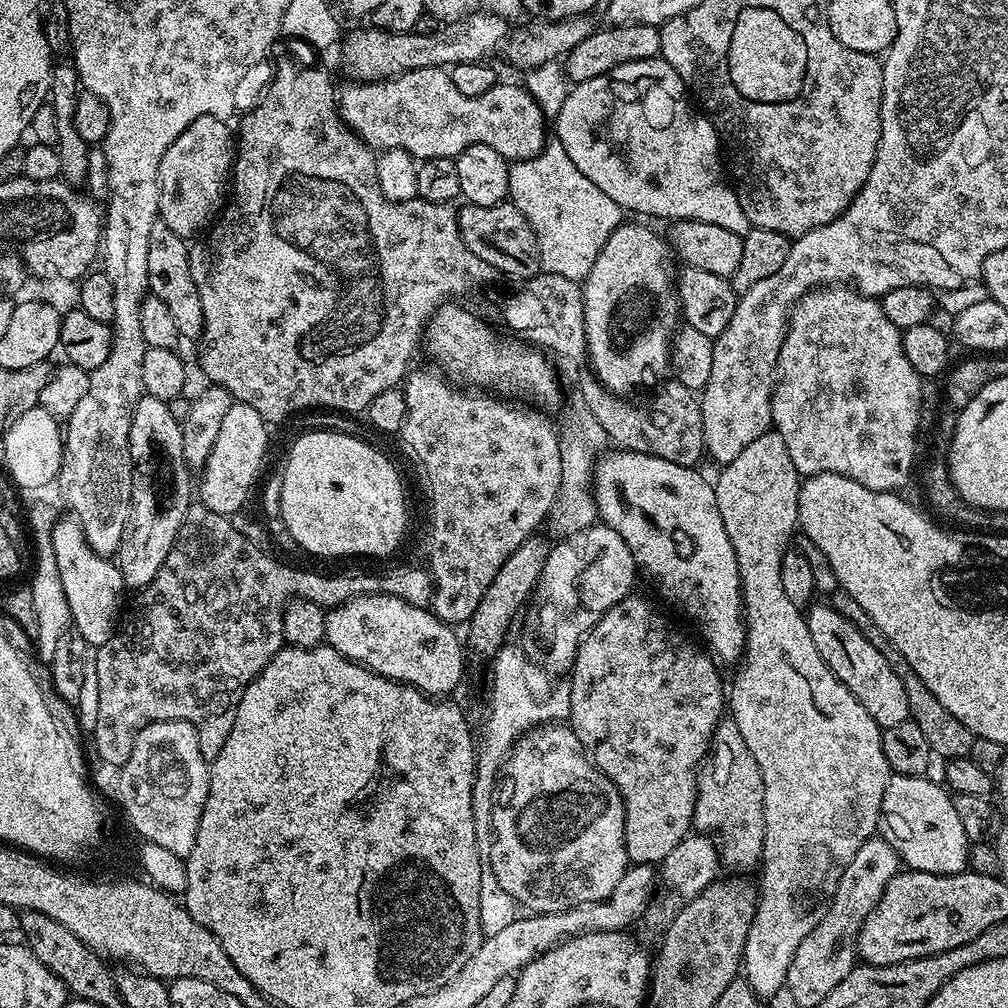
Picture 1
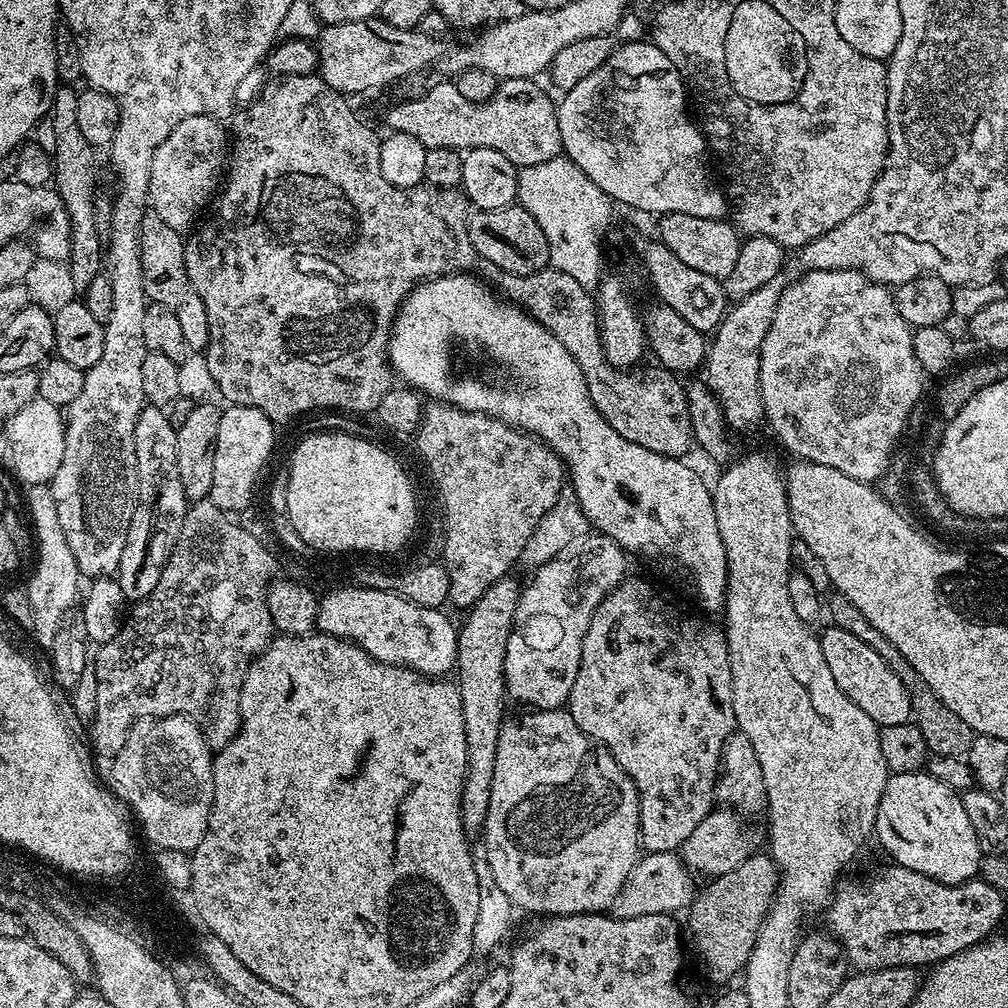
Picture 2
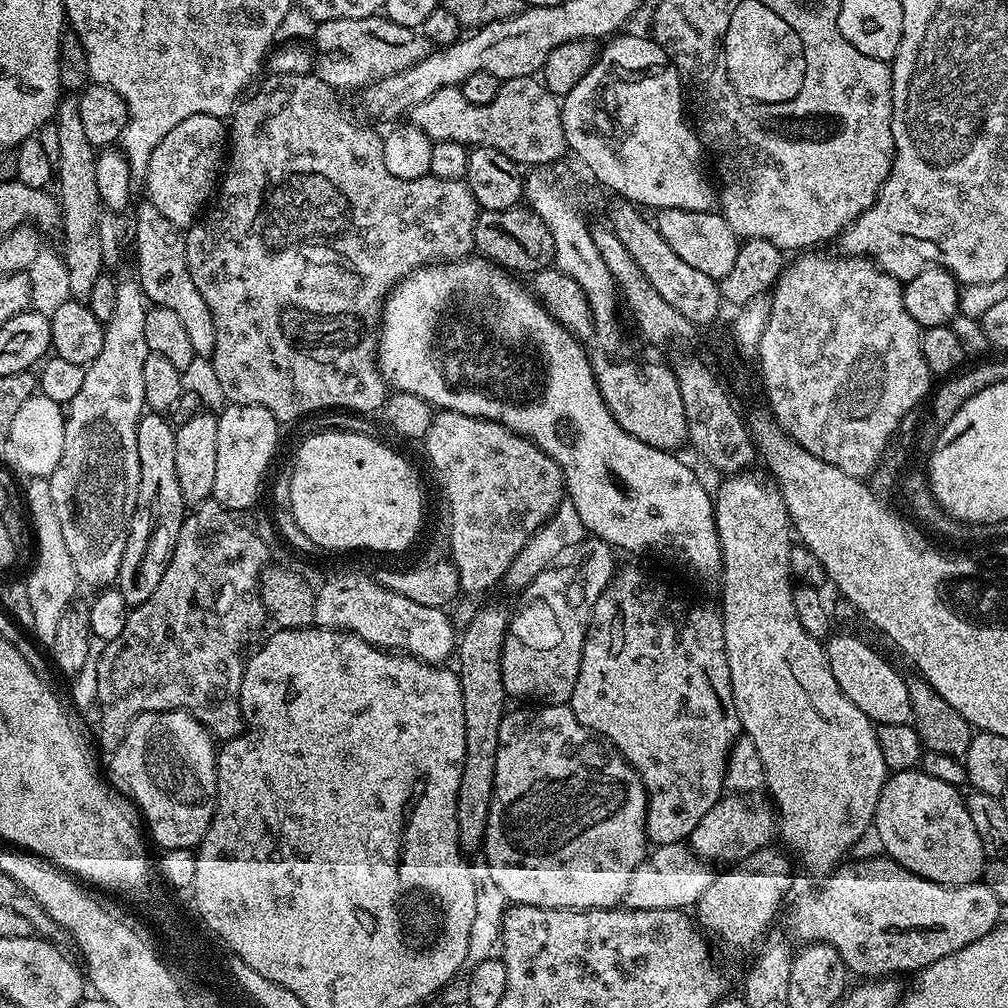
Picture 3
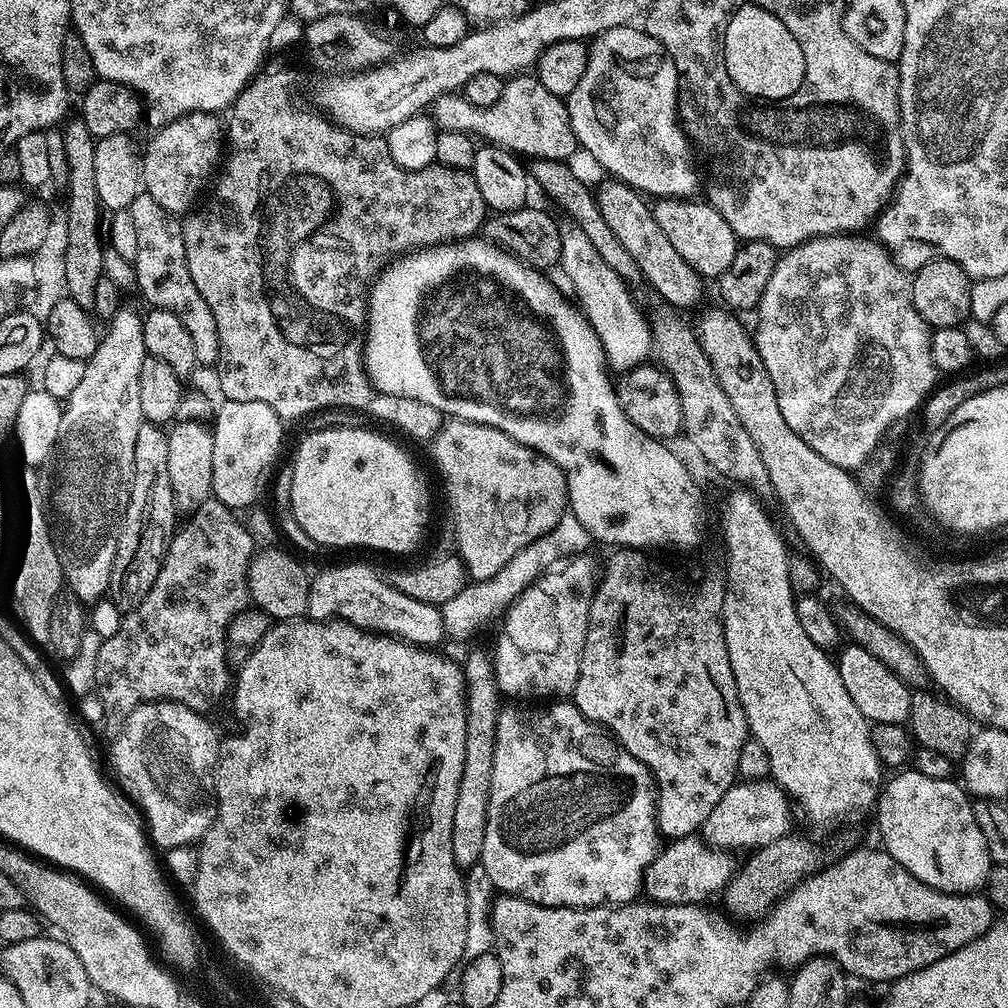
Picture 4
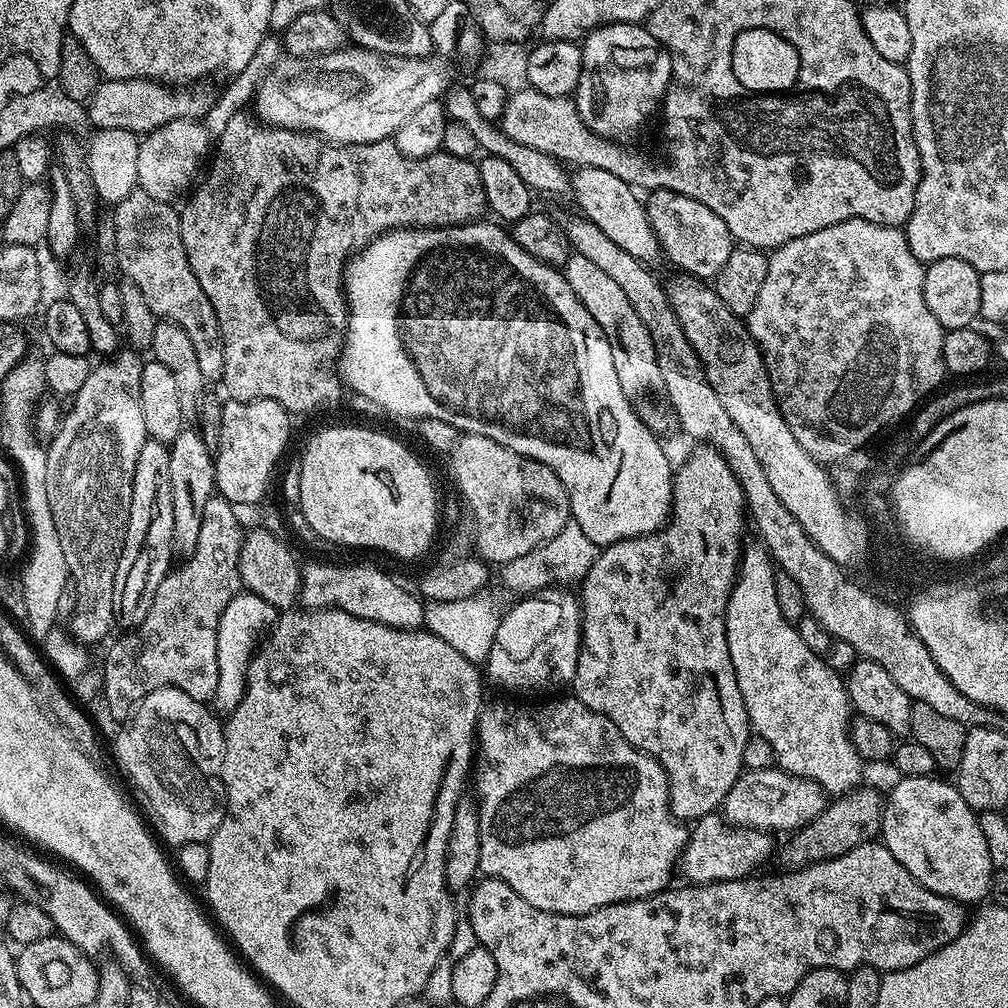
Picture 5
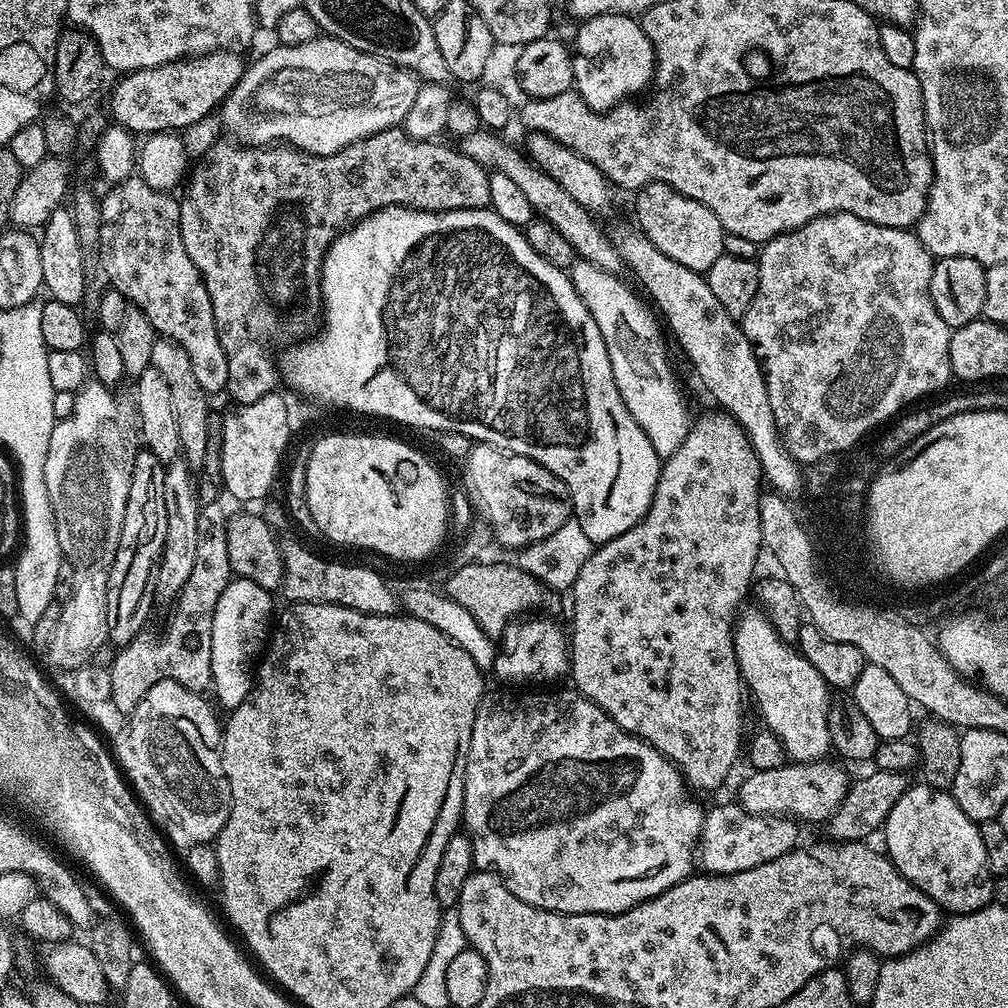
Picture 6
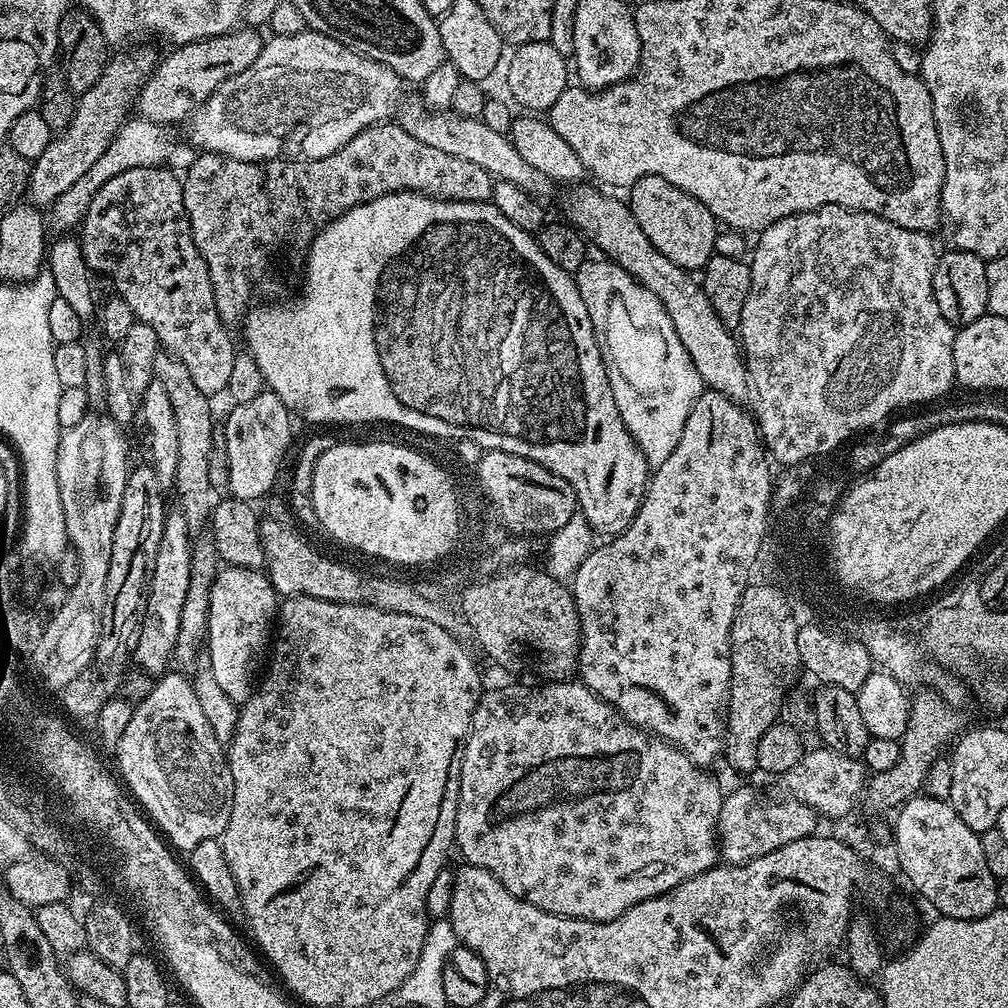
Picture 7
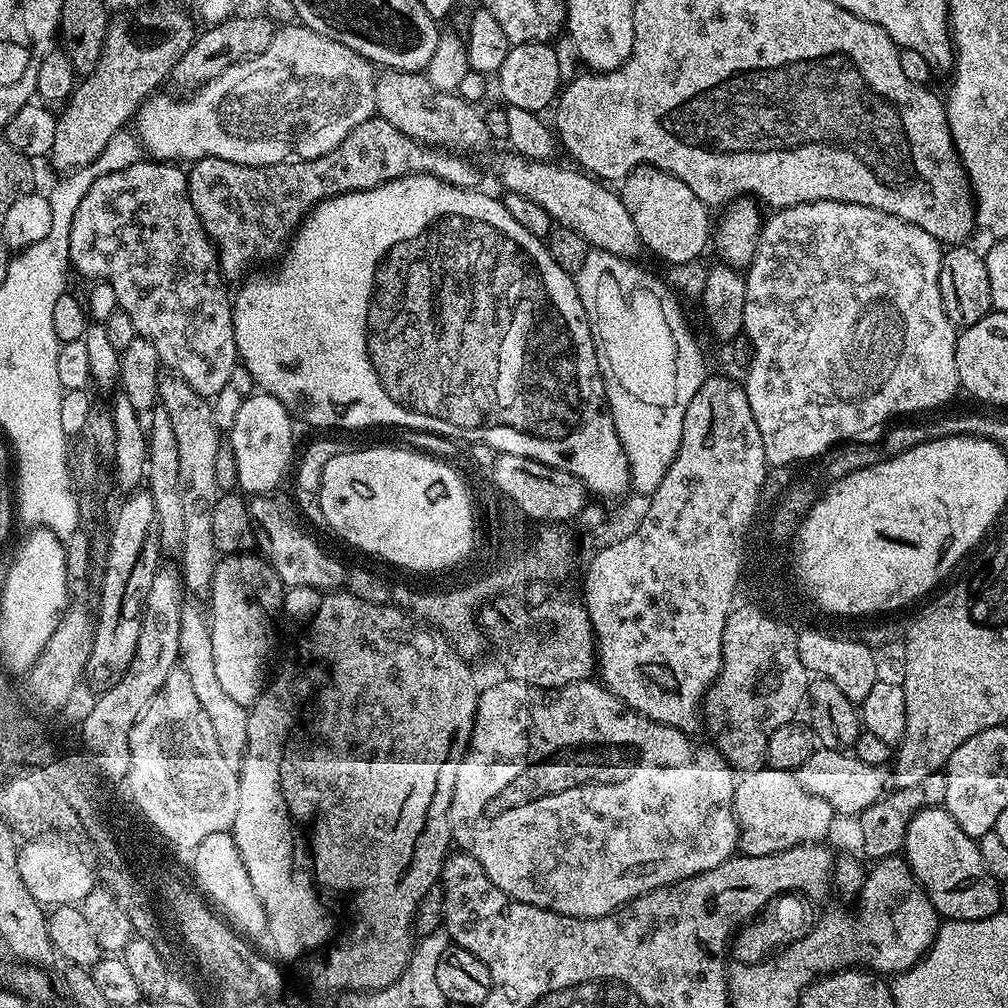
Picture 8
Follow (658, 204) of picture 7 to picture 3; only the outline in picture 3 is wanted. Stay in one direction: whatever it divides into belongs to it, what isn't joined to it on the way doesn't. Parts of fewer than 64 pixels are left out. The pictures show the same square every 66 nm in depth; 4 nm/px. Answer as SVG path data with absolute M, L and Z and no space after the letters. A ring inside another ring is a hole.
M661 208L655 213L654 223L662 238L666 238L670 250L674 250L682 262L694 266L694 270L702 270L702 274L711 280L719 282L734 267L734 258L738 258L740 244L736 231L725 222L719 211L695 212L682 208Z

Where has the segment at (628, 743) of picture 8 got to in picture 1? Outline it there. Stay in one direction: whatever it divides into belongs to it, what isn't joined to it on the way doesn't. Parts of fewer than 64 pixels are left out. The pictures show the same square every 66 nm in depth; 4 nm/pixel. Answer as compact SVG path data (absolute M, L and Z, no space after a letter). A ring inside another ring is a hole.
M549 722L541 724L538 728L532 728L524 733L519 740L513 744L511 751L507 753L502 764L502 771L497 779L492 797L492 850L487 853L487 863L492 865L491 879L506 890L517 902L524 904L529 913L539 914L541 912L565 912L582 902L598 902L605 900L618 886L622 874L630 867L630 861L626 854L626 842L624 841L624 800L620 792L614 786L614 782L597 768L592 757L585 752L582 742L572 733L571 727L564 722Z

